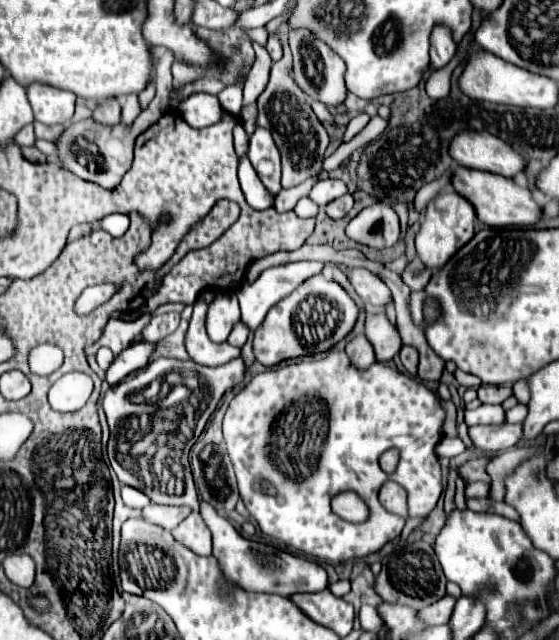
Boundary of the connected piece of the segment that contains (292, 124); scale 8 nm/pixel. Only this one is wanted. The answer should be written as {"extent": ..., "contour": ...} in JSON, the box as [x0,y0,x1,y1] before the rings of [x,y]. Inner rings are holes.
{"extent":[256,26,328,188],"contour":[[[280,26],[276,30],[276,34],[280,36],[280,40],[284,44],[284,58],[280,62],[272,64],[270,82],[264,88],[264,92],[258,96],[256,124],[264,126],[268,130],[284,130],[282,186],[292,188],[292,186],[298,186],[300,182],[304,182],[306,178],[310,178],[310,176],[314,176],[316,172],[322,170],[322,158],[324,158],[324,150],[328,146],[328,134],[326,134],[324,126],[320,124],[320,120],[316,118],[316,114],[312,112],[312,108],[310,108],[310,104],[306,100],[306,94],[288,76],[288,68],[292,64],[292,54],[290,54],[288,42],[286,42],[288,28]]]}

